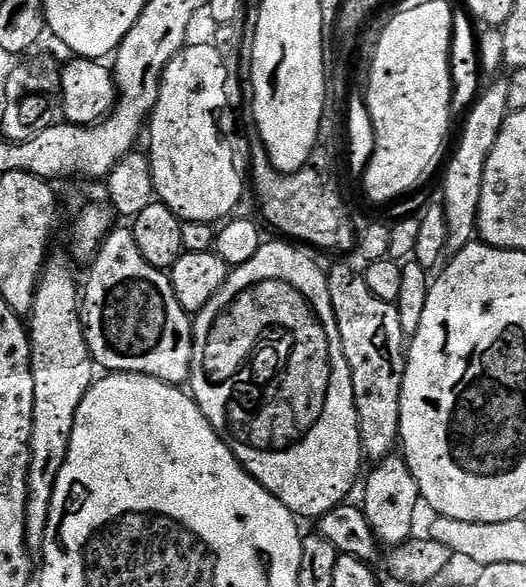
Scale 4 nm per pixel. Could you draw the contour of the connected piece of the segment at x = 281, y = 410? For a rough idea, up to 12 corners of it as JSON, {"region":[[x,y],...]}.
{"region":[[265,241],[195,315],[187,385],[301,519],[362,451],[328,275]]}

